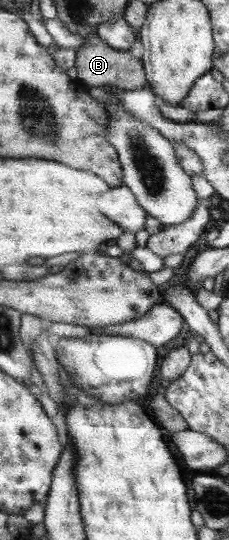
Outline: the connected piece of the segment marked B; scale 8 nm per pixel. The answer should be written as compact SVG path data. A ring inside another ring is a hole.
M90 34L78 48L76 60L77 79L85 89L110 86L123 90L137 90L148 83L141 58L135 58L130 51L115 50L98 34Z

